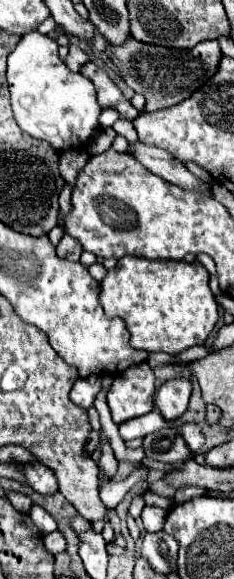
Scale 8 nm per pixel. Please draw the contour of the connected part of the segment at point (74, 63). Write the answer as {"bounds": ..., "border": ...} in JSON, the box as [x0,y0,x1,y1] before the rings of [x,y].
{"bounds":[64,46,88,72],"border":[[[70,46],[70,54],[66,56],[64,64],[66,64],[72,72],[78,72],[86,60],[88,60],[88,56],[86,56],[78,46]]]}

